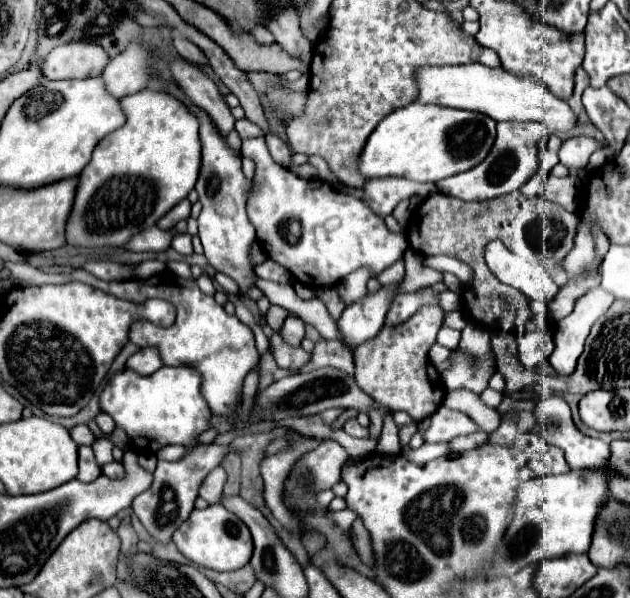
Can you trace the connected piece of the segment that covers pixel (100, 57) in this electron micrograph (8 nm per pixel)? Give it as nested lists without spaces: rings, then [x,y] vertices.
[[[73,41],[53,49],[43,63],[45,79],[87,79],[103,73],[109,61],[101,45]]]

